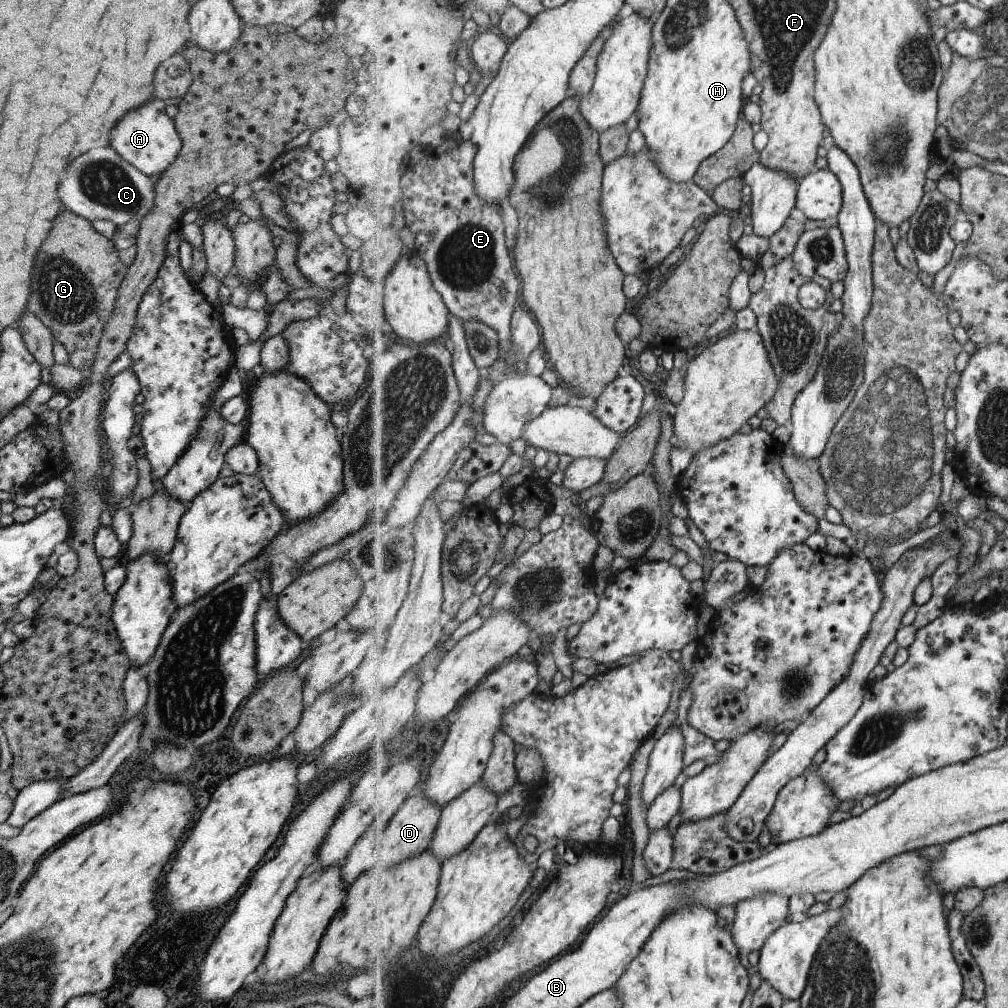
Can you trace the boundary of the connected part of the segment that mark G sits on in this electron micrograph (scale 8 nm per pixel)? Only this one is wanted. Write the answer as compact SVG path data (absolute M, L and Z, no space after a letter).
M67 210L59 212L53 218L53 226L47 238L41 242L33 260L27 310L33 312L34 316L49 330L52 338L59 341L65 348L70 367L86 373L91 366L96 344L113 310L117 289L125 276L126 268L119 260L113 243L97 233L88 220L75 216Z

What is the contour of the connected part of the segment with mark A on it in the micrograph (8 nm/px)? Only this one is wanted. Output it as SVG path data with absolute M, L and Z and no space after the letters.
M161 99L149 100L135 110L123 114L121 122L117 122L109 132L109 146L135 169L146 177L158 175L169 166L177 156L180 140L174 129L174 122L163 111L165 104Z

